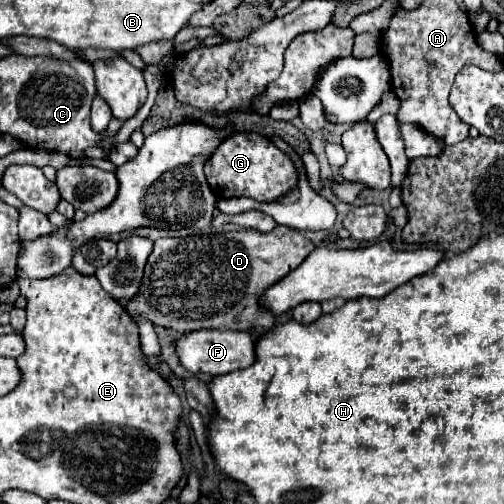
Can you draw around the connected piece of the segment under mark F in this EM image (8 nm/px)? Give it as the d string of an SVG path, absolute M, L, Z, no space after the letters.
M193 331L187 335L179 335L175 341L175 355L179 357L179 363L189 373L209 373L209 375L223 375L231 373L235 369L249 367L255 359L255 339L247 331Z

